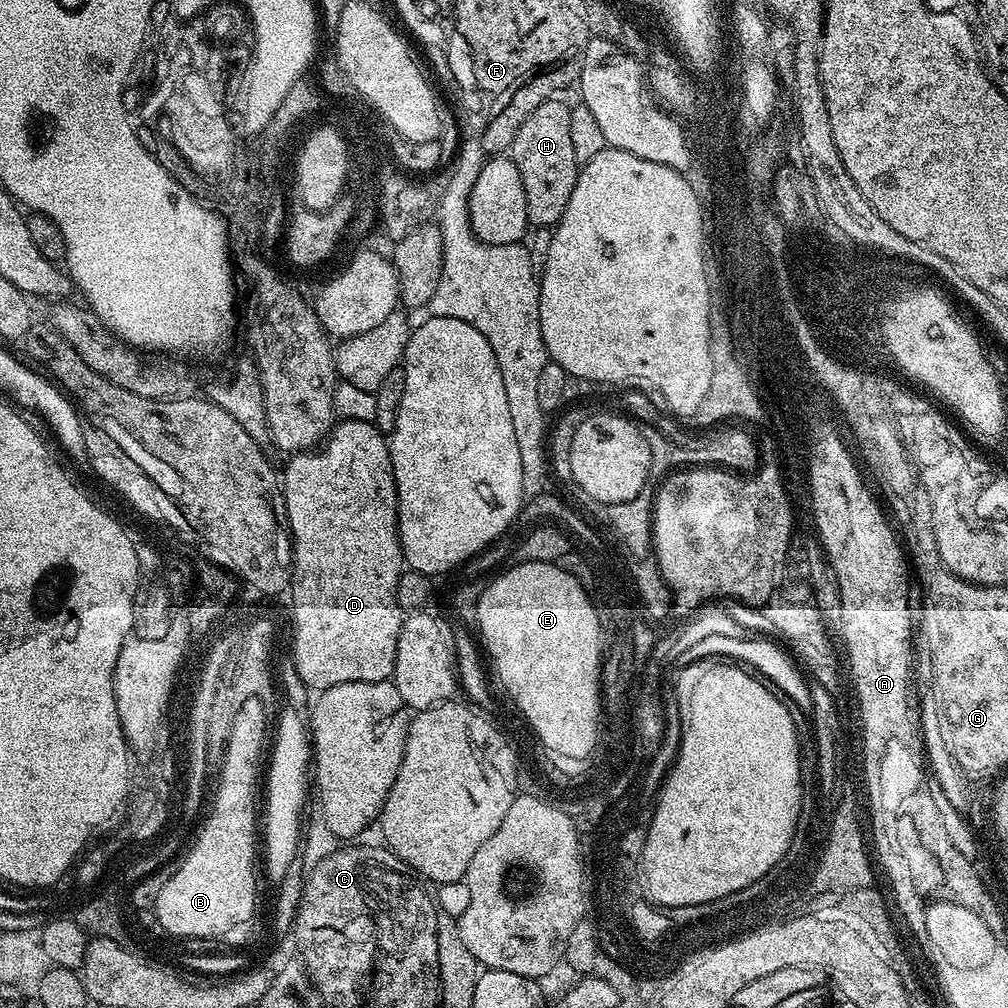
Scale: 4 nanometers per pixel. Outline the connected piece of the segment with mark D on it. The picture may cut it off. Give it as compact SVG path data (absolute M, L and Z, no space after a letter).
M341 419L332 428L326 439L315 450L295 453L292 460L282 468L282 510L288 516L288 530L292 538L292 608L290 615L294 625L292 654L295 656L297 674L301 682L309 689L323 690L335 684L346 682L382 682L391 680L396 651L398 650L398 634L402 630L402 622L406 615L396 602L396 587L400 575L406 570L404 552L400 548L400 515L396 512L396 479L392 473L392 453L385 433L370 420Z

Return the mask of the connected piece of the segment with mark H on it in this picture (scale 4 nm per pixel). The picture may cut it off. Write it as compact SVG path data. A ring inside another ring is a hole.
M553 98L542 102L542 106L538 106L538 110L534 110L534 114L530 114L530 118L518 126L510 159L514 166L518 166L518 174L522 174L529 225L554 226L562 218L566 202L570 202L570 194L574 194L582 166L574 158L574 146L570 142L571 113L569 105L564 105L560 98Z

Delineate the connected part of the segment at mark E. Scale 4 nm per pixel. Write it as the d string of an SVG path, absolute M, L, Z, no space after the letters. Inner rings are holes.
M525 563L517 564L504 570L496 581L489 583L481 593L477 606L476 624L480 628L479 639L482 641L483 651L487 659L492 659L496 667L496 676L500 684L512 695L512 700L517 704L521 716L531 716L534 730L538 730L538 738L548 740L552 748L560 748L567 755L581 755L588 748L588 732L594 732L596 726L596 654L594 654L594 640L592 640L592 620L588 620L588 604L591 601L584 588L566 570L556 568L552 564Z

